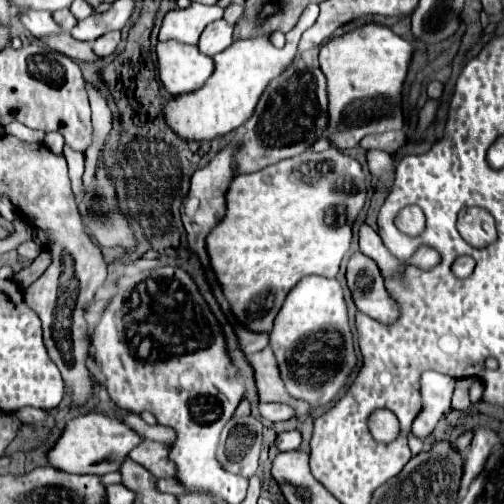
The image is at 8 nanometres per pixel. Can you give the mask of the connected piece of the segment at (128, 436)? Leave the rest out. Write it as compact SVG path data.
M101 413L81 415L67 423L61 439L51 449L49 463L61 471L67 473L91 473L91 475L105 475L111 471L119 471L125 459L129 457L129 451L137 447L143 441L143 437L131 429L125 421Z

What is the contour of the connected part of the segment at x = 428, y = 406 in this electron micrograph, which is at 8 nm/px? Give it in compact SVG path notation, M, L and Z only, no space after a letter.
M423 371L421 379L421 411L417 415L417 419L413 421L413 435L425 439L433 427L437 425L439 417L449 411L449 403L455 391L455 379L449 375L441 375L437 371Z

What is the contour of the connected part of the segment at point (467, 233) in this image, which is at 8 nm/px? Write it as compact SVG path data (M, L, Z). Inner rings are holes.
M469 207L459 213L457 231L473 247L487 247L497 239L493 215L479 207Z

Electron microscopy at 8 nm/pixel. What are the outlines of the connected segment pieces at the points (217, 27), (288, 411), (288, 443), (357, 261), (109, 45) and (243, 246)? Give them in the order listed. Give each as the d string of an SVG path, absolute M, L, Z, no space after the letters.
M219 19L209 23L209 27L205 27L197 47L201 53L213 57L219 51L225 51L231 43L233 43L233 25L229 25L225 19Z
M261 403L259 411L261 411L263 419L269 419L273 423L297 417L297 411L291 405L285 405L285 403Z
M285 431L277 437L277 447L281 451L295 451L301 445L301 433L299 431Z
M355 253L347 265L347 285L361 313L381 323L393 323L399 317L397 301L387 293L381 271L373 259Z
M113 31L109 35L103 35L101 39L93 41L93 51L99 55L99 57L109 57L117 51L117 45L121 41L121 33L119 31Z
M335 147L321 153L305 151L305 155L285 159L261 171L237 175L227 191L227 215L207 239L211 265L235 317L253 331L271 331L287 293L299 279L307 275L335 277L343 255L351 247L351 225L363 209L365 199L367 187L361 163Z

